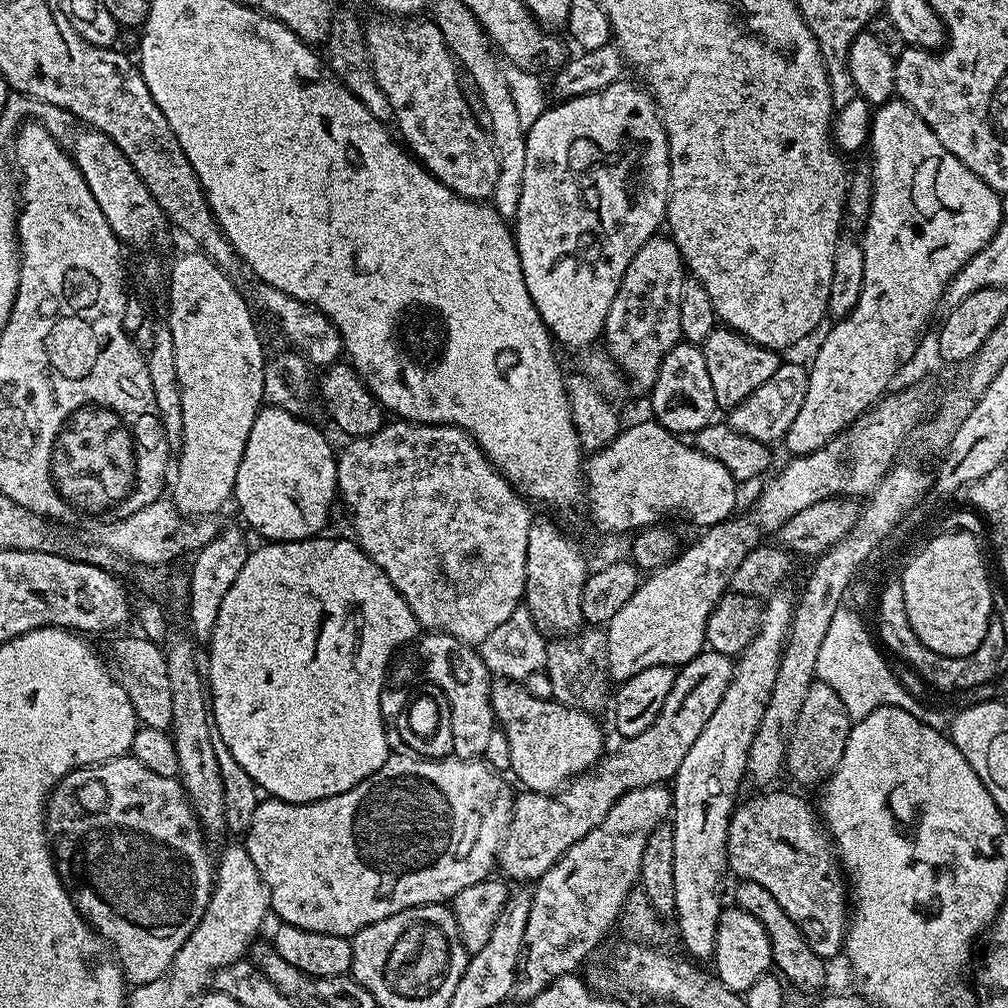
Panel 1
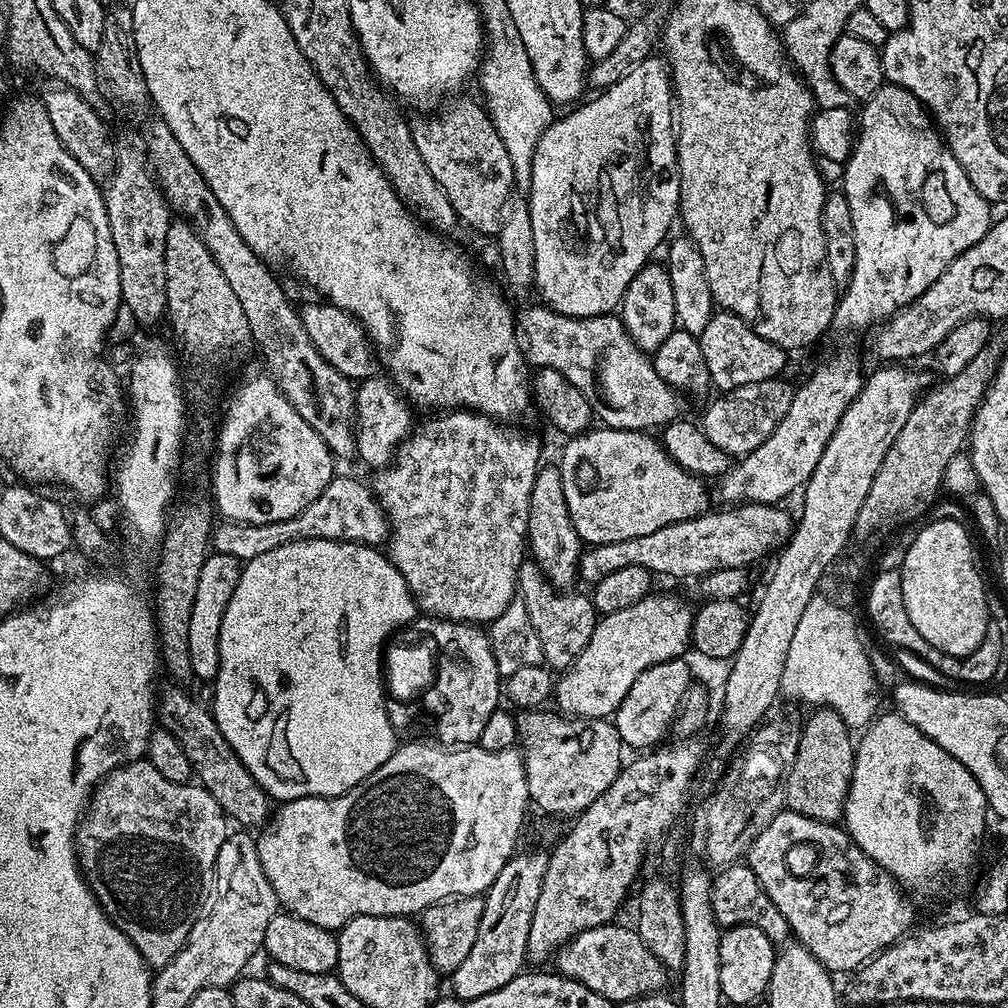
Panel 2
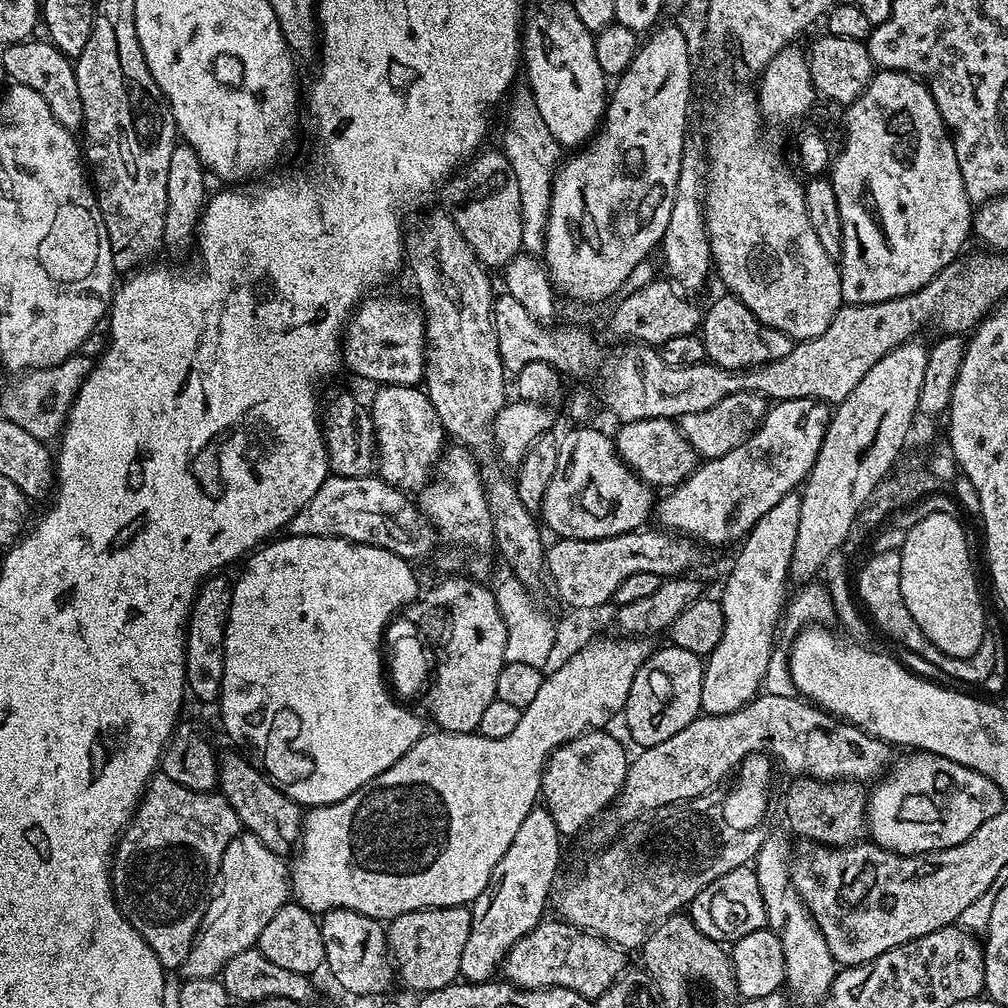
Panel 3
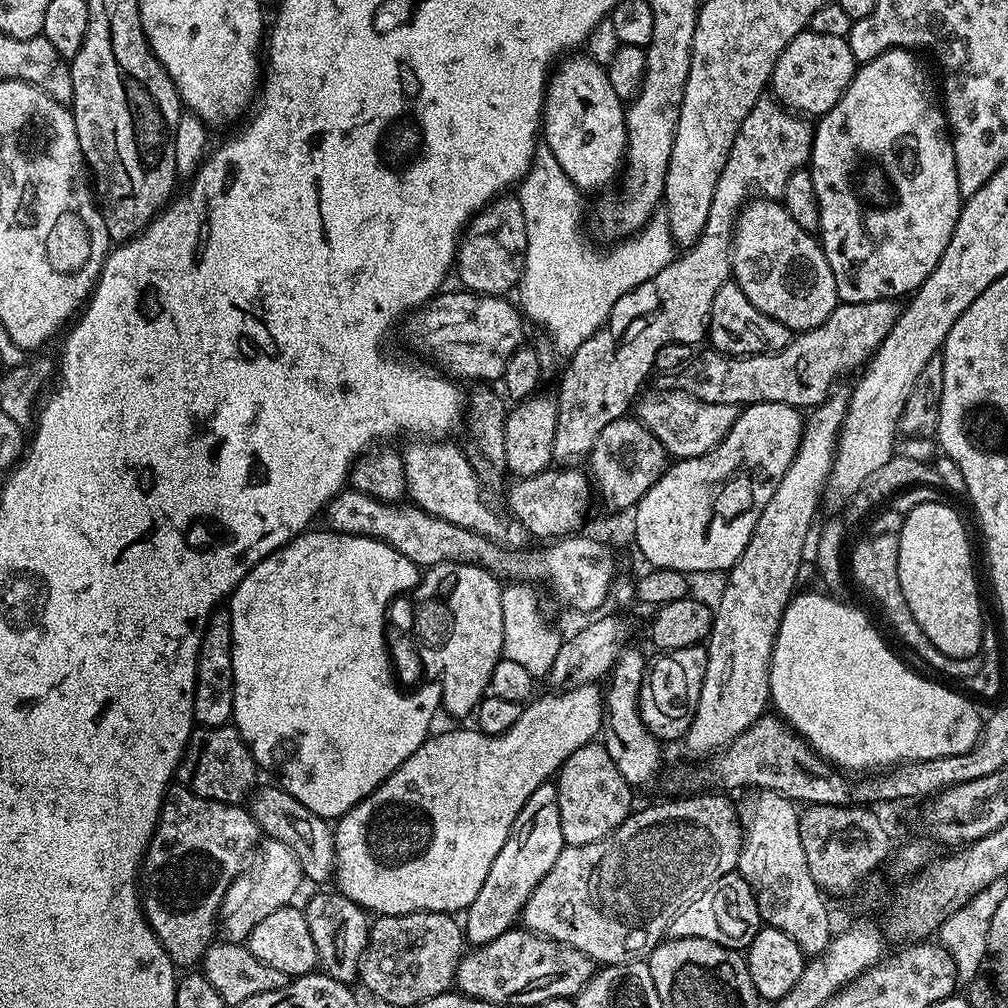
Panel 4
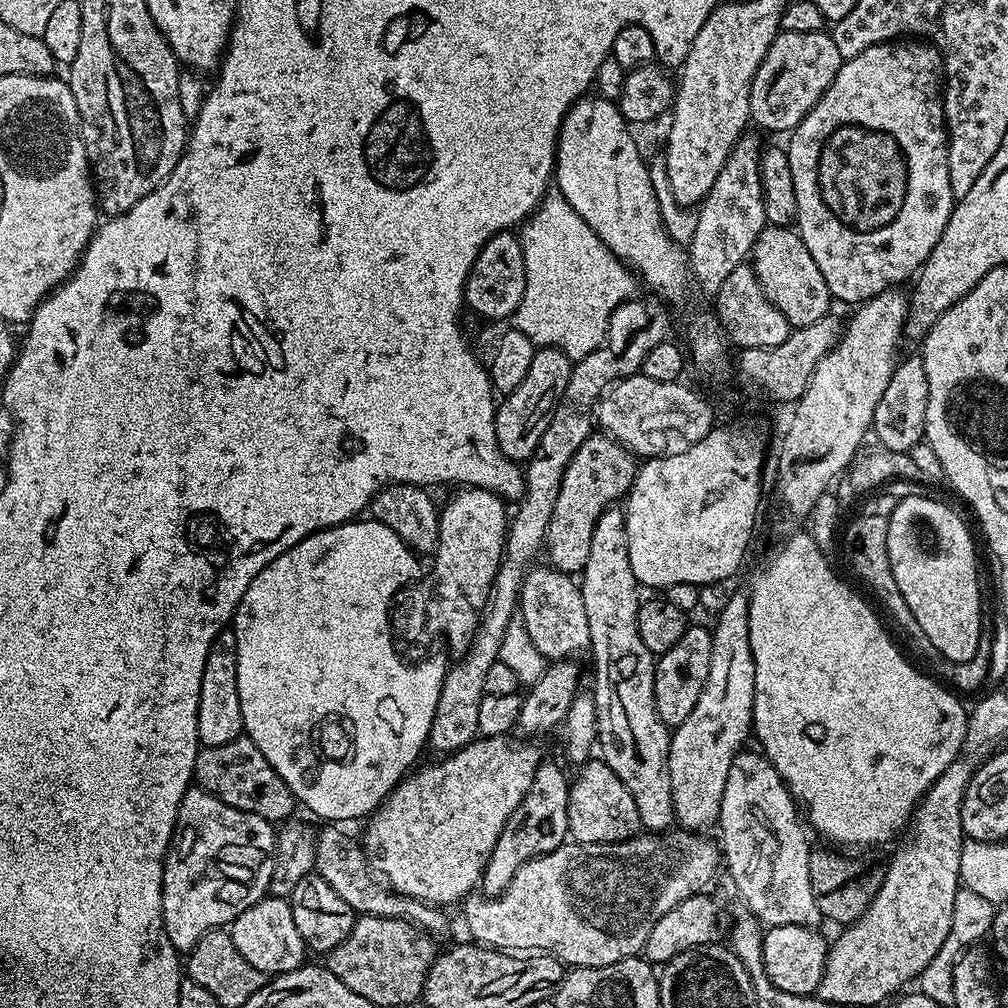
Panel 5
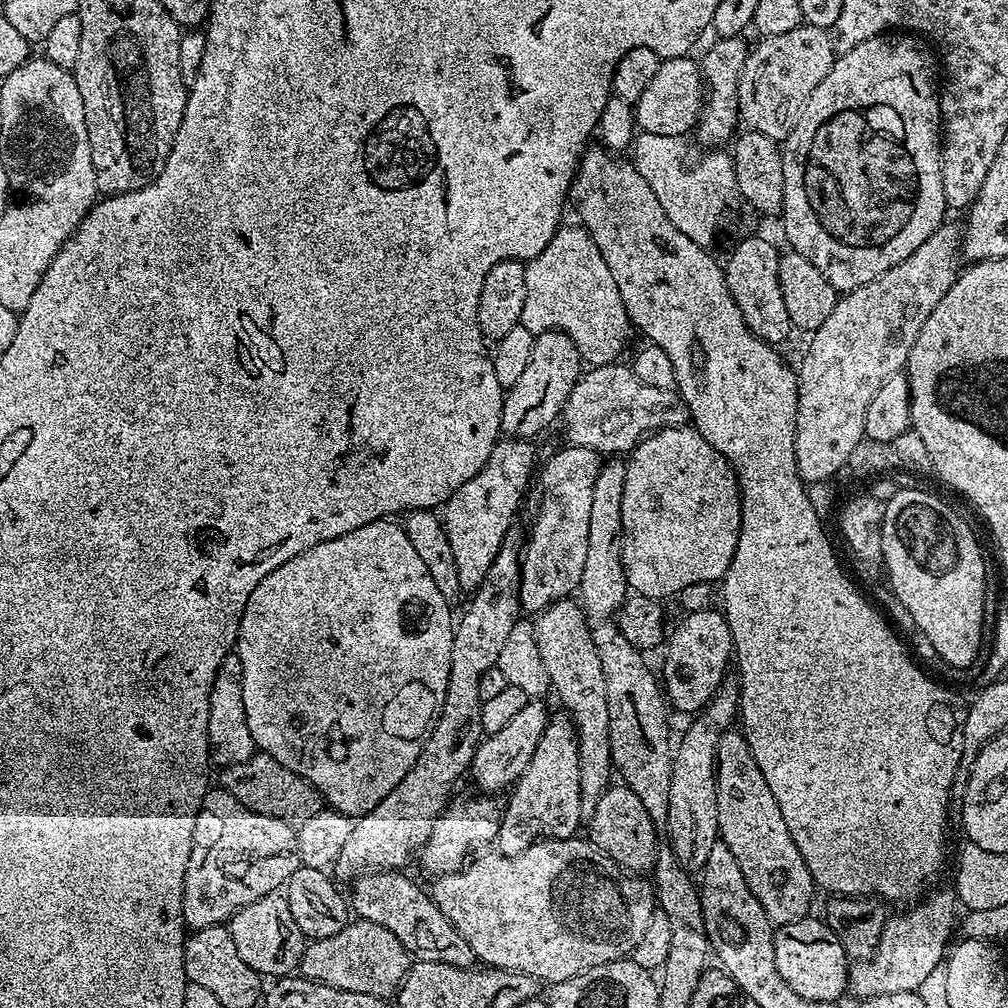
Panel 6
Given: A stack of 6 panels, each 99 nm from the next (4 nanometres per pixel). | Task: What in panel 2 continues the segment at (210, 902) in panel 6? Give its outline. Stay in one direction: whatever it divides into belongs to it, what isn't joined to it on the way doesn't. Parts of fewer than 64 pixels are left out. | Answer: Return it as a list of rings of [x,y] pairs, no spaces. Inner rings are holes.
[[[147,759],[123,764],[96,785],[76,829],[76,859],[101,910],[134,942],[149,969],[166,967],[184,949],[190,930],[213,895],[218,850],[222,850],[222,842],[229,834],[228,817],[204,787],[196,782],[170,782]]]

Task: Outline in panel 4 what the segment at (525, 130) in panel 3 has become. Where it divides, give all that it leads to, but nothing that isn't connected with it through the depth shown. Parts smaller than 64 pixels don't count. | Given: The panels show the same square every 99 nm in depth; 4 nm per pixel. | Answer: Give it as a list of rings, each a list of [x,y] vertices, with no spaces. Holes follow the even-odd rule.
[[[543,144],[537,145],[536,156],[516,192],[522,216],[526,219],[527,242],[526,262],[518,285],[518,304],[531,323],[534,321],[546,328],[553,348],[562,356],[571,356],[603,327],[618,298],[632,289],[620,288],[616,296],[608,296],[612,276],[629,272],[628,260],[624,260],[628,239],[613,243],[609,252],[594,248],[580,231],[580,196],[580,190],[566,177],[553,152]],[[596,296],[608,296],[608,300],[596,300]]]

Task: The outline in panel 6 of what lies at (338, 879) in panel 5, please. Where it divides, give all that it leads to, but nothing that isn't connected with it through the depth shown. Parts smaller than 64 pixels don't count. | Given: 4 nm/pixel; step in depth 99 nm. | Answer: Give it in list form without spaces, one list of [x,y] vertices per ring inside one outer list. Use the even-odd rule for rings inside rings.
[[[364,870],[359,873],[356,885],[350,892],[350,908],[359,919],[378,922],[378,926],[386,926],[398,942],[402,942],[409,957],[426,962],[446,962],[450,966],[470,968],[477,963],[474,950],[470,950],[470,942],[458,934],[454,922],[438,910],[431,895],[424,892],[400,870]]]

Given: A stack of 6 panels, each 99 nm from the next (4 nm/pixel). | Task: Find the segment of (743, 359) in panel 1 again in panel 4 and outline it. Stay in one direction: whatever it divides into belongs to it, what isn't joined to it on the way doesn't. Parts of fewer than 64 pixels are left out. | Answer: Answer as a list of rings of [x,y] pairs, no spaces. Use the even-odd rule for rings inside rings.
[[[734,282],[718,286],[718,294],[714,294],[714,306],[710,306],[708,315],[707,339],[712,339],[711,347],[718,352],[725,352],[728,356],[757,356],[767,352],[777,352],[792,341],[791,328],[782,326],[774,318],[762,314],[746,294]]]

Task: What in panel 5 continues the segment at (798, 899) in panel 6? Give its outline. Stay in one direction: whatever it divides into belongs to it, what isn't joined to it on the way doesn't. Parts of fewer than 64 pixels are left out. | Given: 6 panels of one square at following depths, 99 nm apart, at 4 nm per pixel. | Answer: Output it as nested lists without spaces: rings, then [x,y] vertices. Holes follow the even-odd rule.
[[[741,750],[737,752],[736,757],[734,758],[734,762],[730,766],[730,774],[726,778],[726,790],[722,794],[722,802],[720,803],[720,819],[718,821],[718,829],[720,828],[720,836],[718,835],[719,843],[722,845],[722,860],[723,863],[726,865],[726,872],[728,868],[728,876],[730,879],[733,880],[734,883],[736,883],[736,888],[738,891],[740,891],[740,896],[742,899],[744,899],[743,907],[747,909],[747,911],[751,912],[753,916],[756,917],[757,920],[760,921],[761,925],[764,926],[771,926],[773,928],[777,928],[778,926],[806,926],[807,928],[816,928],[819,923],[821,923],[822,917],[820,915],[820,911],[818,910],[818,902],[814,898],[814,890],[810,886],[810,862],[808,861],[808,854],[810,851],[810,845],[808,845],[808,840],[806,837],[804,837],[804,828],[805,825],[801,823],[799,824],[798,821],[796,821],[796,808],[798,812],[798,804],[797,801],[793,800],[792,795],[788,792],[788,787],[784,785],[783,780],[781,780],[780,776],[776,771],[774,770],[774,766],[768,759],[761,754],[759,751],[753,750],[753,752],[748,752],[749,750]]]

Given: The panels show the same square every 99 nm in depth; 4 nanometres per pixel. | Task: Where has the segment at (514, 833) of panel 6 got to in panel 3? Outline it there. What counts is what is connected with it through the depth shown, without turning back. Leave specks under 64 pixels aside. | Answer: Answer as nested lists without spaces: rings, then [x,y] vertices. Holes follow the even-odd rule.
[[[534,807],[530,814],[526,814],[526,818],[522,818],[522,826],[518,826],[518,834],[514,834],[510,850],[502,854],[502,862],[494,866],[490,882],[470,905],[470,938],[466,938],[460,963],[460,976],[467,983],[483,984],[491,981],[495,977],[492,975],[501,971],[514,942],[533,932],[545,919],[544,907],[547,904],[549,907],[553,895],[552,883],[560,868],[560,843],[560,831],[558,826],[554,826],[554,818],[550,818],[547,808]]]

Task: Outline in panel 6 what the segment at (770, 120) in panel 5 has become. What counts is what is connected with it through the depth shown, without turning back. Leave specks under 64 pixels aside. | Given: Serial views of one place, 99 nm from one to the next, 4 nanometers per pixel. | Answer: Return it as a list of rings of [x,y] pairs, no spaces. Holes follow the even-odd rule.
[[[800,24],[787,34],[774,34],[765,36],[759,41],[757,48],[749,51],[746,62],[742,66],[742,74],[738,82],[738,106],[740,107],[740,120],[751,131],[758,134],[766,134],[766,138],[783,142],[794,130],[794,126],[800,117],[800,111],[804,109],[804,103],[814,94],[814,86],[830,74],[832,63],[835,62],[838,53],[832,49],[831,35],[823,28],[816,28],[813,24]]]

